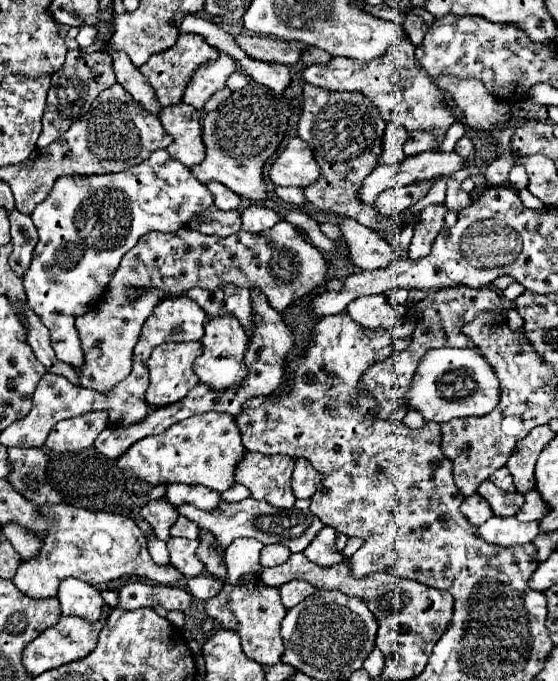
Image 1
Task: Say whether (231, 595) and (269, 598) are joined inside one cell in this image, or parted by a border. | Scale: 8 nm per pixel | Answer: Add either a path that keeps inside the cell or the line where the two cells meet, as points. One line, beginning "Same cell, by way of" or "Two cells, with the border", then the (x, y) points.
Same cell, by way of (250, 598)

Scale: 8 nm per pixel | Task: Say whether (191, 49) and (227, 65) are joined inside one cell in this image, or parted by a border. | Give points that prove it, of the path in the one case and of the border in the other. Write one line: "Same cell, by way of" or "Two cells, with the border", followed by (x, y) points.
Two cells, with the border (182, 101), (188, 81), (193, 77), (193, 74), (197, 73), (200, 65), (217, 58), (218, 51)

